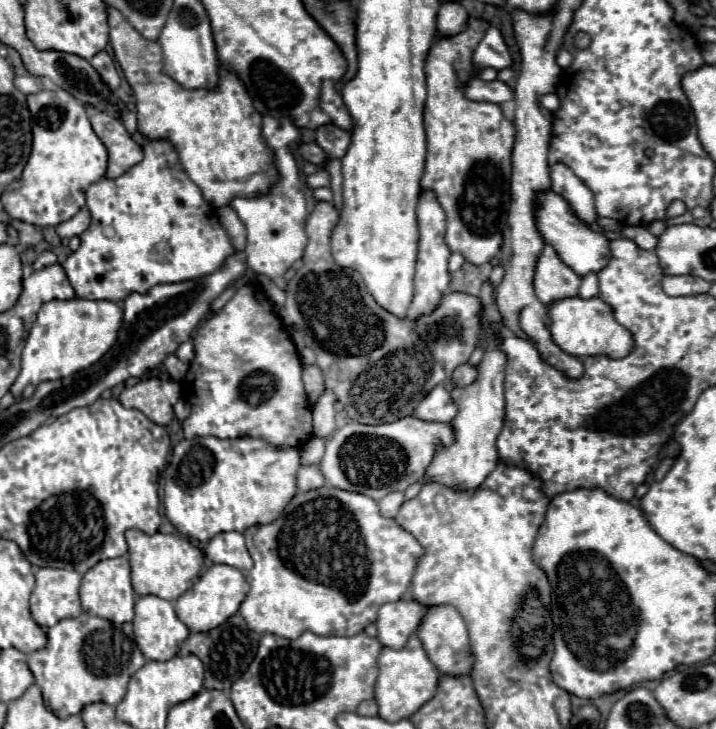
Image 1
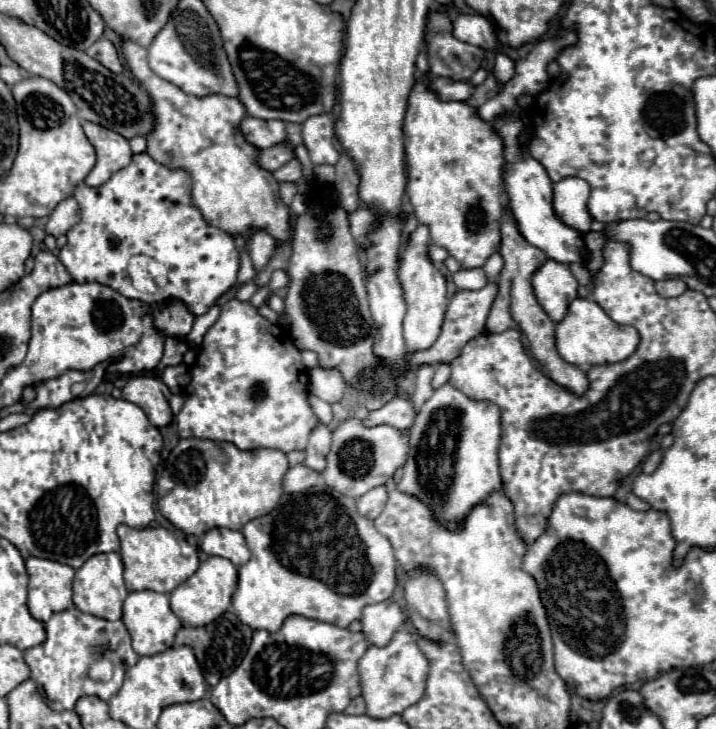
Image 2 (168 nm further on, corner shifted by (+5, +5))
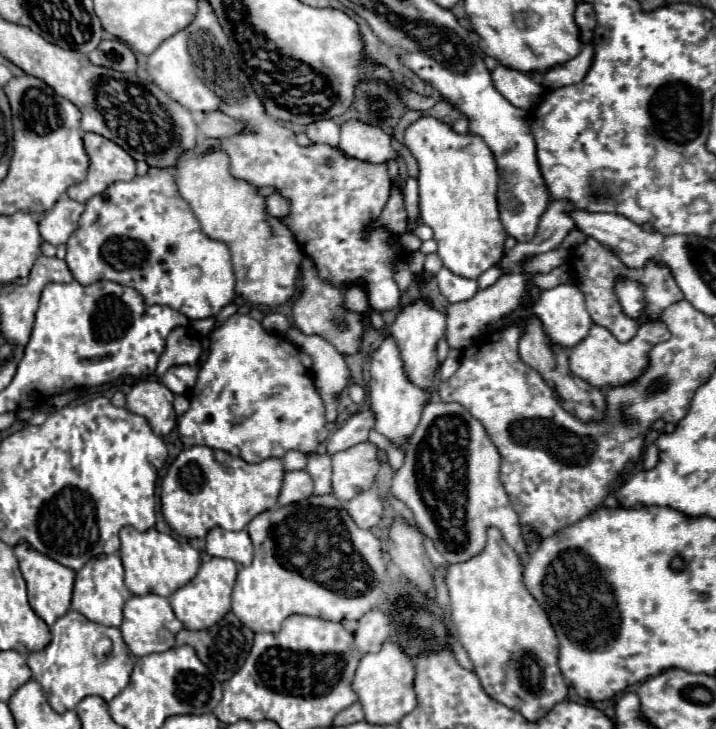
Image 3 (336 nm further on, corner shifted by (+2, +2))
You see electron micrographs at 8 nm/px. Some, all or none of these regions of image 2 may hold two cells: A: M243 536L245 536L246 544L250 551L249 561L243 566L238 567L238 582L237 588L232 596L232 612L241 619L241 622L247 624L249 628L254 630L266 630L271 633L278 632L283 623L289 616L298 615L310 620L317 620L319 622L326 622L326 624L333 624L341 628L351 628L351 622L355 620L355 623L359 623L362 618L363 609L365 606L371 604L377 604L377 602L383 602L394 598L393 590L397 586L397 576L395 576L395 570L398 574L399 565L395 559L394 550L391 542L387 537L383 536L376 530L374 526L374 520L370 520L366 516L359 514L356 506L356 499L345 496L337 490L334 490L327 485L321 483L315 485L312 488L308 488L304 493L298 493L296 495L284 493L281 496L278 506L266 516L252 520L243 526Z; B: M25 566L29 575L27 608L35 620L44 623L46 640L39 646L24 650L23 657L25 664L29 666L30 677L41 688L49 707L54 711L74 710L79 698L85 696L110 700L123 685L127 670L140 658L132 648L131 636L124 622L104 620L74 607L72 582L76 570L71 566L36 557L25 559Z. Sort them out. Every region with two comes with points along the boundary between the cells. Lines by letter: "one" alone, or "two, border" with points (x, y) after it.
A: one
B: two, border (73, 607), (56, 611), (43, 622)

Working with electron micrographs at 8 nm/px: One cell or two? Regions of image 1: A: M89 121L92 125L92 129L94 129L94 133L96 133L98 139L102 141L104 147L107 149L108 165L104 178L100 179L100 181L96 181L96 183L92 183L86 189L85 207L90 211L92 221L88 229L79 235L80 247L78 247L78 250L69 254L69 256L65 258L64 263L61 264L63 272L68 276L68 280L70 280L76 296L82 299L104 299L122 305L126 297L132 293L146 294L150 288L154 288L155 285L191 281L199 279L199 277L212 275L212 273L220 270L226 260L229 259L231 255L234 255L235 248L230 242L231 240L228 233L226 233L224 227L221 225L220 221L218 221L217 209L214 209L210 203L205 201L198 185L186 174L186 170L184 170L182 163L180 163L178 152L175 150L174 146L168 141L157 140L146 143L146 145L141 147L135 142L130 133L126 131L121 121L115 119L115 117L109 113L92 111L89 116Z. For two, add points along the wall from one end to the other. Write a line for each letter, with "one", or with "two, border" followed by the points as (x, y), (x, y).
A: two, border (142, 147), (142, 158), (121, 175), (115, 178), (104, 176)

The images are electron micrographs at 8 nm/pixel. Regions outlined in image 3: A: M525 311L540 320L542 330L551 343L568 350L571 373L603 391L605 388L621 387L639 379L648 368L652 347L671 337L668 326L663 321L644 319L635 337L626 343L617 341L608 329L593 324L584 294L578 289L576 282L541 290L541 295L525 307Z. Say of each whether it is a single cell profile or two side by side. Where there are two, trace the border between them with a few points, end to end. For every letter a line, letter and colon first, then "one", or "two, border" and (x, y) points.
A: two, border (593, 324), (587, 335), (568, 351)

